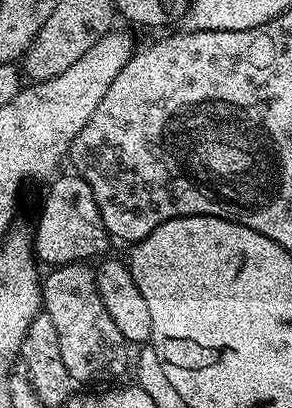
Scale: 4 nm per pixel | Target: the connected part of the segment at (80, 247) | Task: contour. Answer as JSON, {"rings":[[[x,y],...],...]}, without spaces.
{"rings":[[[77,173],[69,174],[59,174],[49,184],[51,187],[46,191],[46,200],[43,201],[42,212],[38,215],[38,228],[33,228],[32,231],[34,253],[37,262],[42,265],[90,261],[93,255],[104,254],[109,249],[110,243],[112,244],[111,236],[106,234],[106,226],[100,217],[100,209],[89,191],[79,190],[79,195],[69,195],[66,192],[66,187],[83,186],[82,178]]]}

